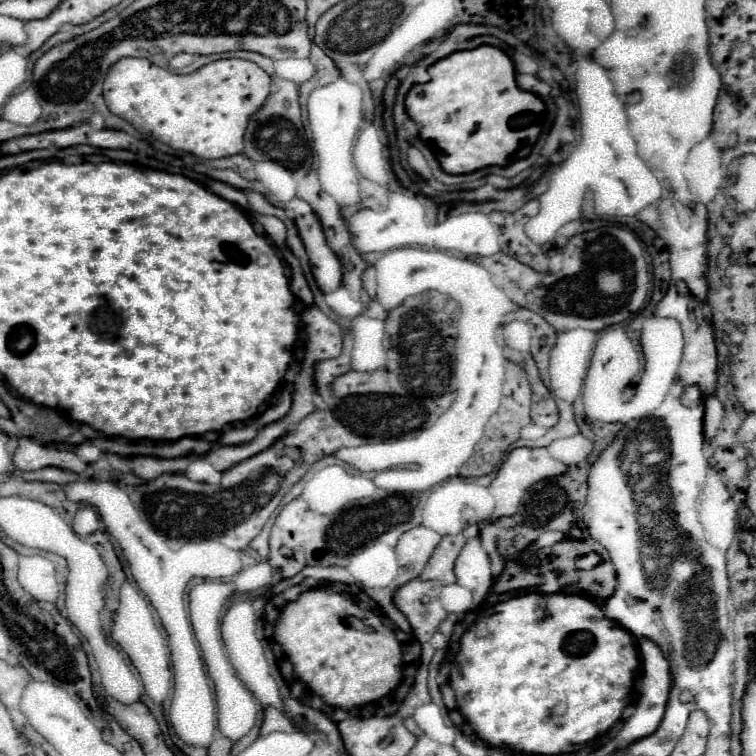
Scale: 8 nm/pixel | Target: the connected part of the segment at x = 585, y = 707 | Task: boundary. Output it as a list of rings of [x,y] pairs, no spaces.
[[[527,592],[481,611],[476,623],[460,639],[450,685],[460,713],[488,745],[528,755],[560,755],[592,743],[620,719],[628,705],[638,665],[640,659],[632,635],[616,621],[604,617],[590,599]]]

